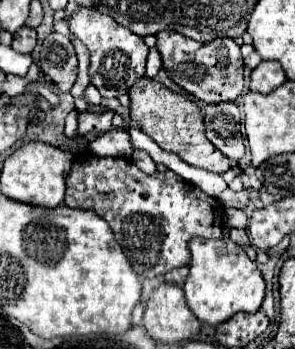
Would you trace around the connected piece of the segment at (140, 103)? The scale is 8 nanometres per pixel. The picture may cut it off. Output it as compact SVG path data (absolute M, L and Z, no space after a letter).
M139 78L131 88L129 88L129 116L139 124L139 128L151 136L163 150L175 152L183 162L205 168L209 172L223 174L229 170L229 158L221 154L205 136L205 126L203 126L203 116L201 110L195 102L187 100L181 94L175 94L167 90L163 84L151 80L151 78Z

